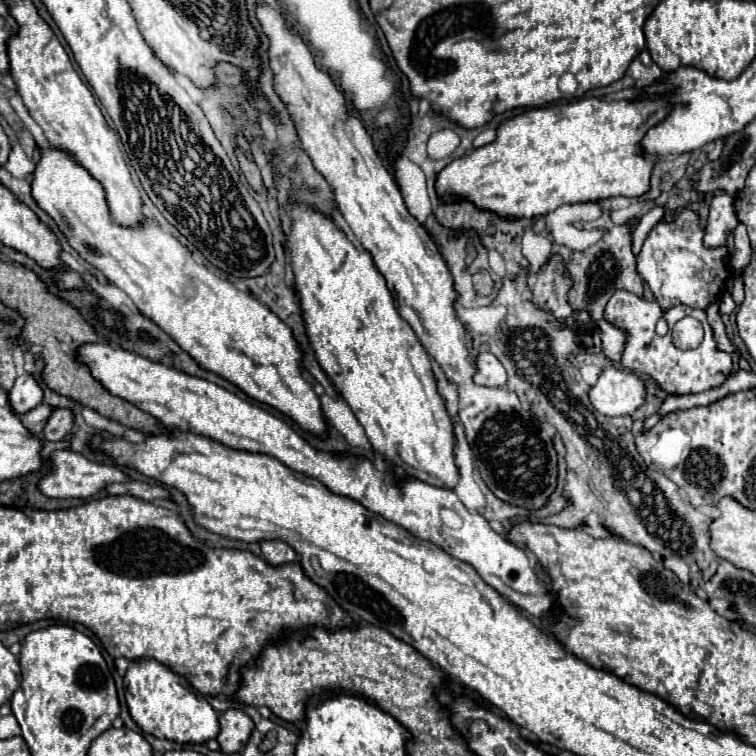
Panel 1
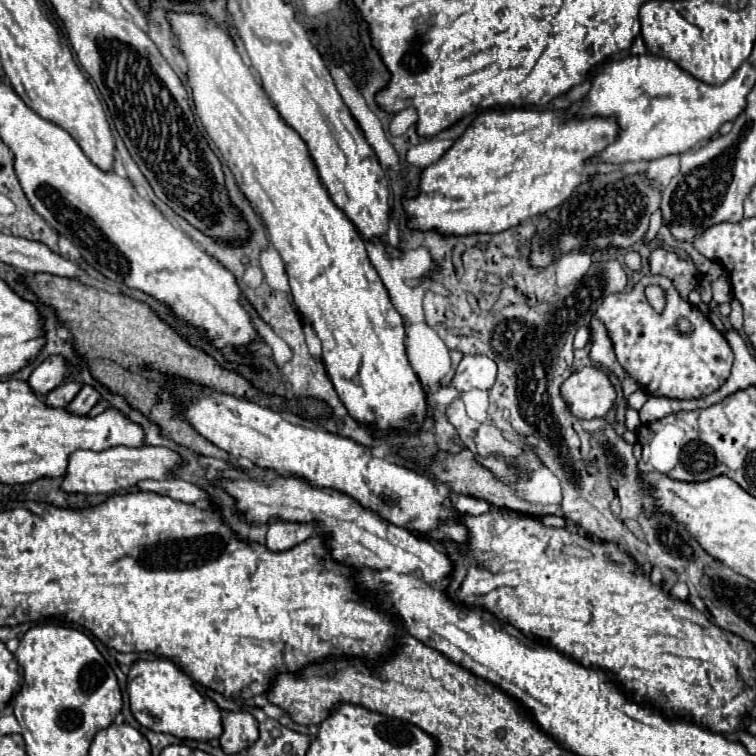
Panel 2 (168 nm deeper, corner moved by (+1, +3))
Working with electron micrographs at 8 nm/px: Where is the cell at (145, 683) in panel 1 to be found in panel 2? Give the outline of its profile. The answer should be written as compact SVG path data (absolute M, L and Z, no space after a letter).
M170 659L136 661L130 667L128 691L132 715L146 729L170 733L178 739L196 741L210 741L222 735L218 705L212 699L204 699L196 689L196 683L188 675L184 675Z

